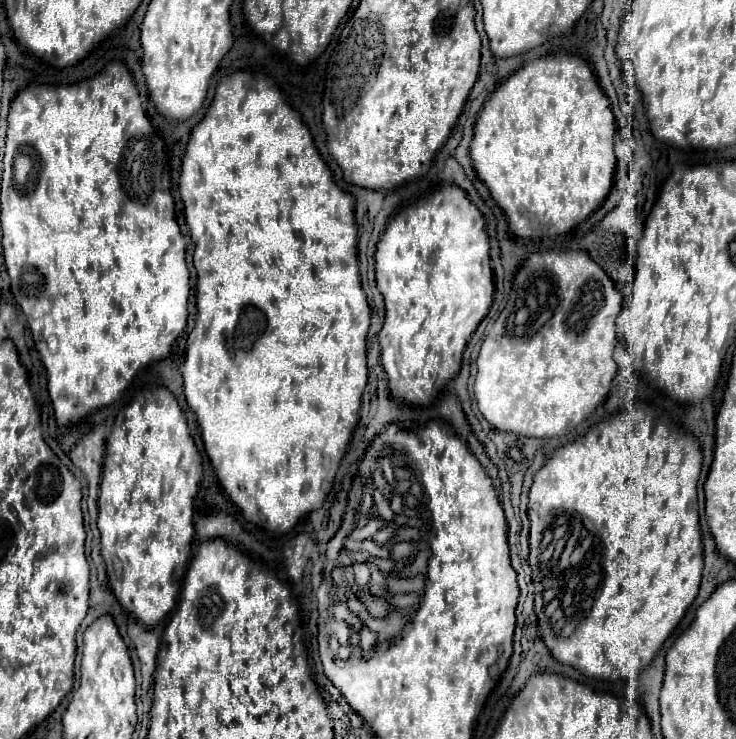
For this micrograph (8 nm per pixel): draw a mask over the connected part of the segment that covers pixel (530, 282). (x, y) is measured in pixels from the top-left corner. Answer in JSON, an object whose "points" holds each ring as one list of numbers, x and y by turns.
{"points":[[545,250,531,254,517,272,509,302,483,340,477,358,475,398,481,414,495,430,527,438,563,436,589,418,605,400,617,372,613,360,615,318,621,312,621,296,607,274,585,252]]}

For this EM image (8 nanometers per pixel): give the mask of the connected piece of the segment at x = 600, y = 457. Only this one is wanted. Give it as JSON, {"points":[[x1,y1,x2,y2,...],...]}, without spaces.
{"points":[[633,408,625,410,617,416,611,416,597,426,593,426,585,436,577,438,571,444,561,446,553,452,553,456,545,462,545,466,535,474,533,486,529,490,529,566,533,570,533,586,535,586,535,614,539,620,539,634,551,656,561,662,577,668,581,674,591,678,605,680,622,680,623,693,626,699,635,700,638,697,638,678,641,670,649,668,655,654,669,638,673,628,681,622,683,614,695,600,701,584,703,572,703,544,699,530,699,506,697,506,697,480,701,472,701,446,699,442,671,426,665,414,657,414,653,408]]}

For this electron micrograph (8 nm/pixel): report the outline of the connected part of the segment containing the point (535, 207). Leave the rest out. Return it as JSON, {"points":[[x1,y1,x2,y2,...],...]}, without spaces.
{"points":[[557,54,557,56,547,56,545,60,541,60,541,58,531,60,521,70,517,70,513,76,509,76,491,94,491,98,485,102,485,106,483,106,479,118,477,118,473,142,469,146,469,156,471,156,473,168,475,168,477,176,479,176,479,180,489,188,493,200,503,210,511,234,515,234,517,238,523,238,523,240,555,238,555,236,571,232,577,224,581,224,589,214,593,214,603,204,603,200,611,192,611,188,613,188,613,172,615,172,615,164,617,164,617,158,615,158,615,152,613,152,613,136,615,136,615,118,613,118,611,108,609,108,607,96,603,94,603,90,599,88,597,80,593,76,591,66,585,60,581,60,579,56]]}

